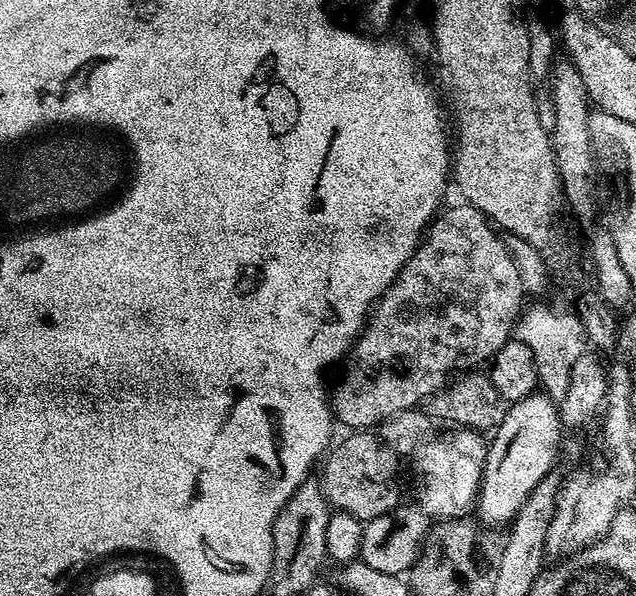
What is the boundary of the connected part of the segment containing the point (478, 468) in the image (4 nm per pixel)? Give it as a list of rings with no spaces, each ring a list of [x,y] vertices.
[[[456,427],[444,436],[428,439],[414,453],[415,484],[419,487],[417,507],[428,518],[463,518],[472,511],[483,480],[488,441],[474,428]]]

